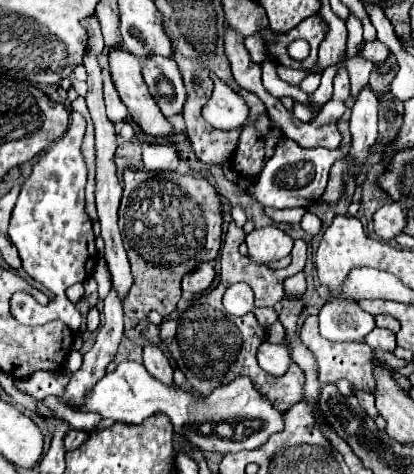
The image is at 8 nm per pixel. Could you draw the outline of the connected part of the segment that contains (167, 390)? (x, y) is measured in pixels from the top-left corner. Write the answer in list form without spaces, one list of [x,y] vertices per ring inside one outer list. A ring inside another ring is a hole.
[[[120,362],[114,372],[104,374],[92,390],[84,394],[82,404],[70,406],[76,412],[96,412],[102,418],[110,418],[114,422],[126,422],[126,424],[142,424],[146,418],[150,418],[154,412],[162,412],[170,418],[174,432],[186,436],[192,444],[196,444],[202,450],[214,450],[214,452],[240,452],[240,450],[252,450],[266,442],[266,438],[278,430],[282,430],[282,414],[278,414],[268,400],[264,400],[252,386],[250,378],[236,378],[234,382],[216,388],[208,398],[194,396],[190,392],[184,392],[180,386],[166,386],[152,378],[148,370],[140,362]],[[210,422],[230,422],[240,424],[242,438],[230,440],[220,438],[216,434],[202,434],[198,430],[200,424]]]

